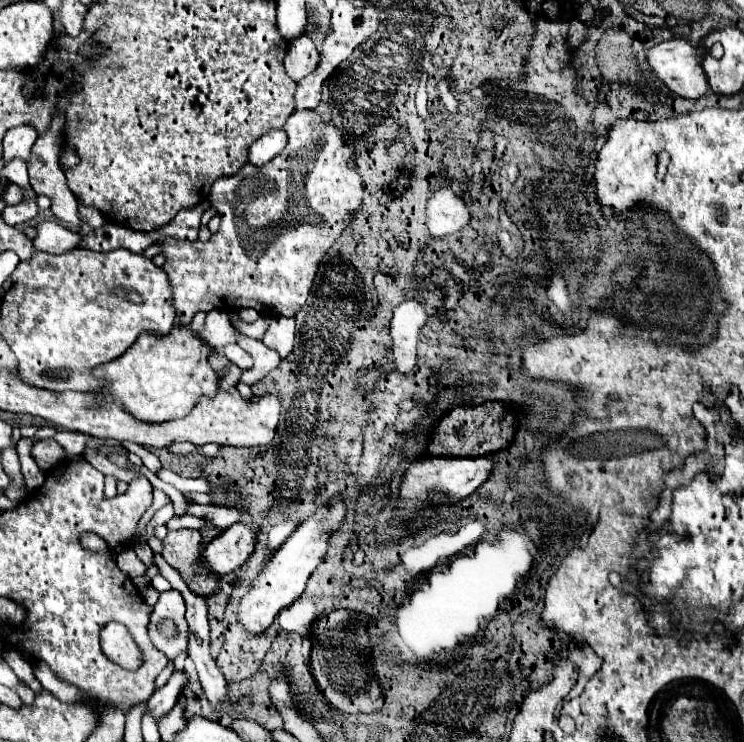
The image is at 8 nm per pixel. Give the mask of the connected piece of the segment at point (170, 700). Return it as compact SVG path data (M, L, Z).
M174 671L172 677L168 679L168 683L164 687L160 687L148 701L146 711L148 715L154 717L156 723L160 723L160 719L176 705L180 693L182 693L182 685L184 685L184 673Z

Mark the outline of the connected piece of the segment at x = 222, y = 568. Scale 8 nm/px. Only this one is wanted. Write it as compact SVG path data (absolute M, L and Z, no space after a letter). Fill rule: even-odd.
M234 523L202 547L202 565L218 577L234 573L250 557L254 543L256 529L248 529L244 523Z

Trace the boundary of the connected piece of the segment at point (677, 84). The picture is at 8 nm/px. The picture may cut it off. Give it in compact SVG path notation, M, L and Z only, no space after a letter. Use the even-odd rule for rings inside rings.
M668 39L646 51L648 65L658 81L672 93L696 99L708 91L704 71L700 69L700 49L684 39Z

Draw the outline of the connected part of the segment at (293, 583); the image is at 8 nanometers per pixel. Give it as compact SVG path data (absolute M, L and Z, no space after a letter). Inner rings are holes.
M332 499L326 509L316 511L272 555L272 559L268 561L268 565L264 567L264 571L256 577L256 581L250 585L248 593L242 597L242 601L238 605L238 611L236 611L236 619L240 621L242 629L248 635L262 635L272 625L272 621L276 619L276 615L284 607L288 607L290 603L294 603L296 599L300 599L310 573L316 569L316 565L322 561L322 557L326 553L328 533L340 529L340 525L344 521L344 515L346 515L346 505L340 499Z

